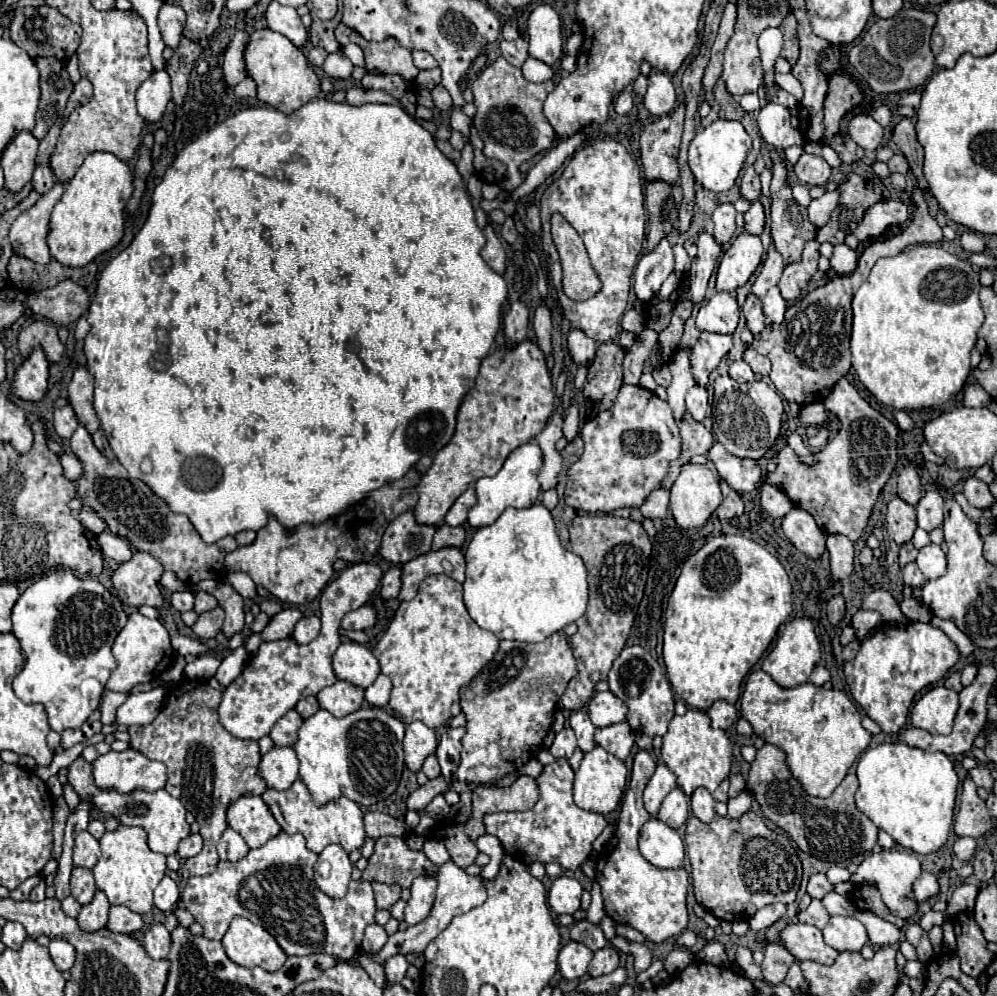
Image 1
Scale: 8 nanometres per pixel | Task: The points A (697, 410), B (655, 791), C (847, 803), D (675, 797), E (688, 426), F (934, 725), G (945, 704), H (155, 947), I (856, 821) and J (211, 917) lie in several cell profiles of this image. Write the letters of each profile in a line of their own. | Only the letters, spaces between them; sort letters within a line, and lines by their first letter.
A
B
C I
D
E
F G
H
J

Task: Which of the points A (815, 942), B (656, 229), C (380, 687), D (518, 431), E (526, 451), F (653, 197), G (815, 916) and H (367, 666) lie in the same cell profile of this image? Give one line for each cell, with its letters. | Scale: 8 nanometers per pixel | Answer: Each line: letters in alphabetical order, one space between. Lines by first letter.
A
B F
C
D
E
G
H

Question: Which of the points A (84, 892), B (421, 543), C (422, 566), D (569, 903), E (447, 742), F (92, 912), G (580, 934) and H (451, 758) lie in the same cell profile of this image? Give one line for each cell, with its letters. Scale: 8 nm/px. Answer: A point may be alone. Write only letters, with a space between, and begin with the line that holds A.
A
B
C
D
E H
F
G

